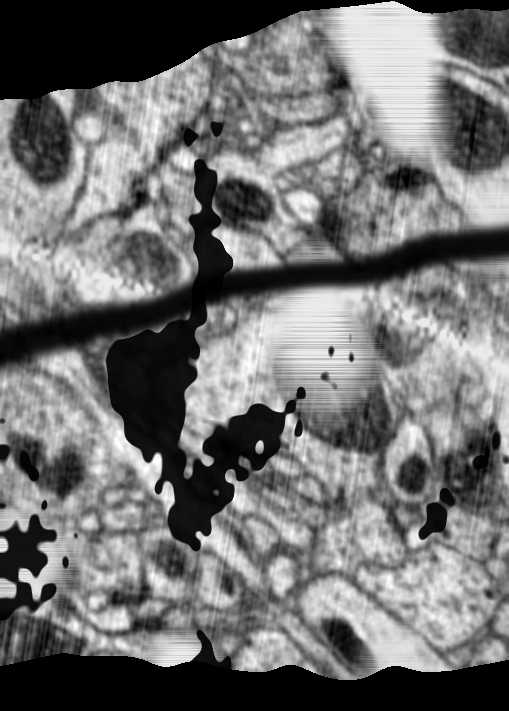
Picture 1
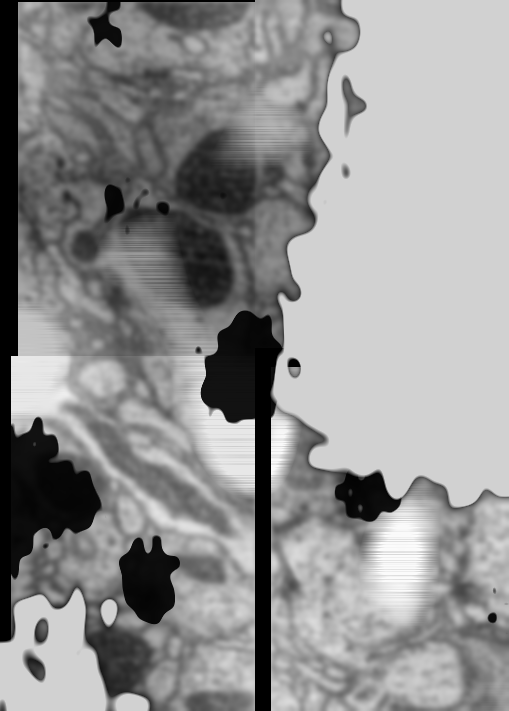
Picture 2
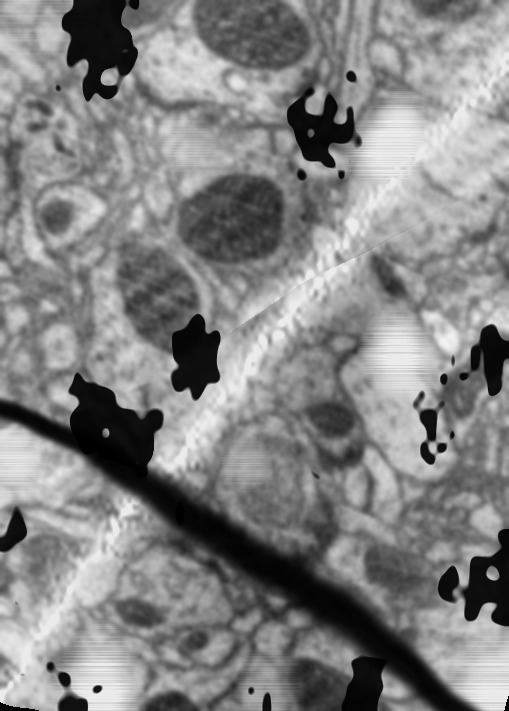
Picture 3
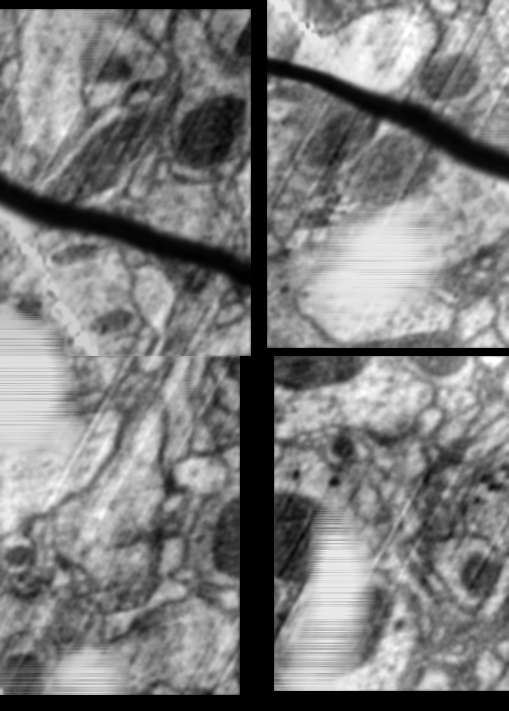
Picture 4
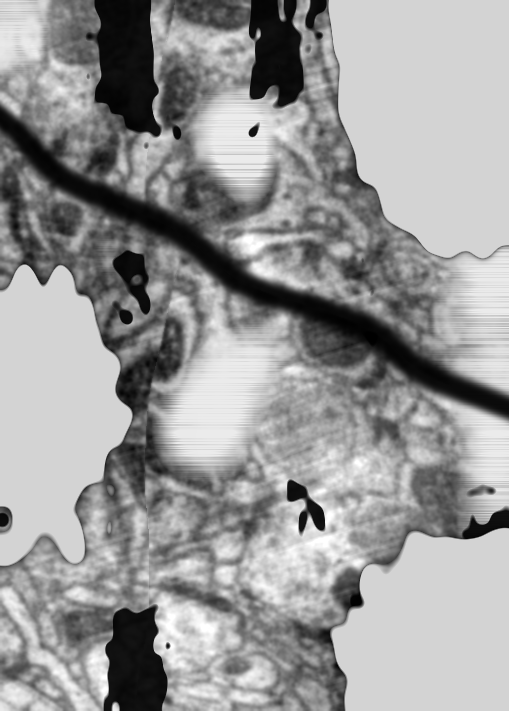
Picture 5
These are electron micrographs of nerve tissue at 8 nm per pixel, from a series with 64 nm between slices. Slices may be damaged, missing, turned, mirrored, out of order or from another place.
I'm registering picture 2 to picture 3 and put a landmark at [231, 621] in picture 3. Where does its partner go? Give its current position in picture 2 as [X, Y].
[299, 708]

